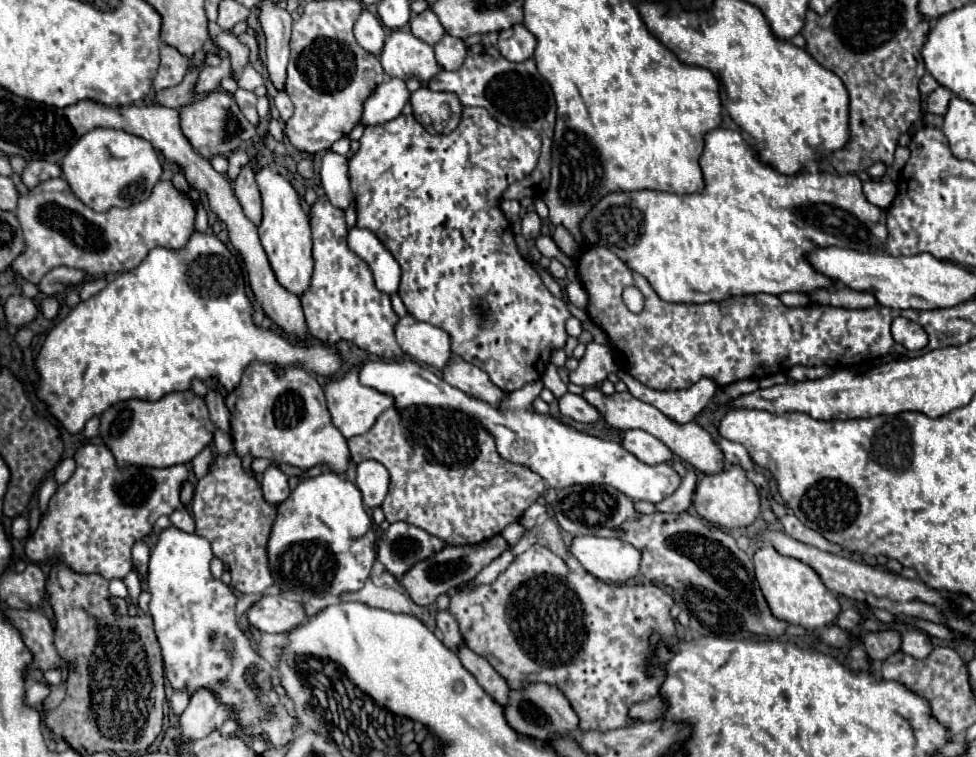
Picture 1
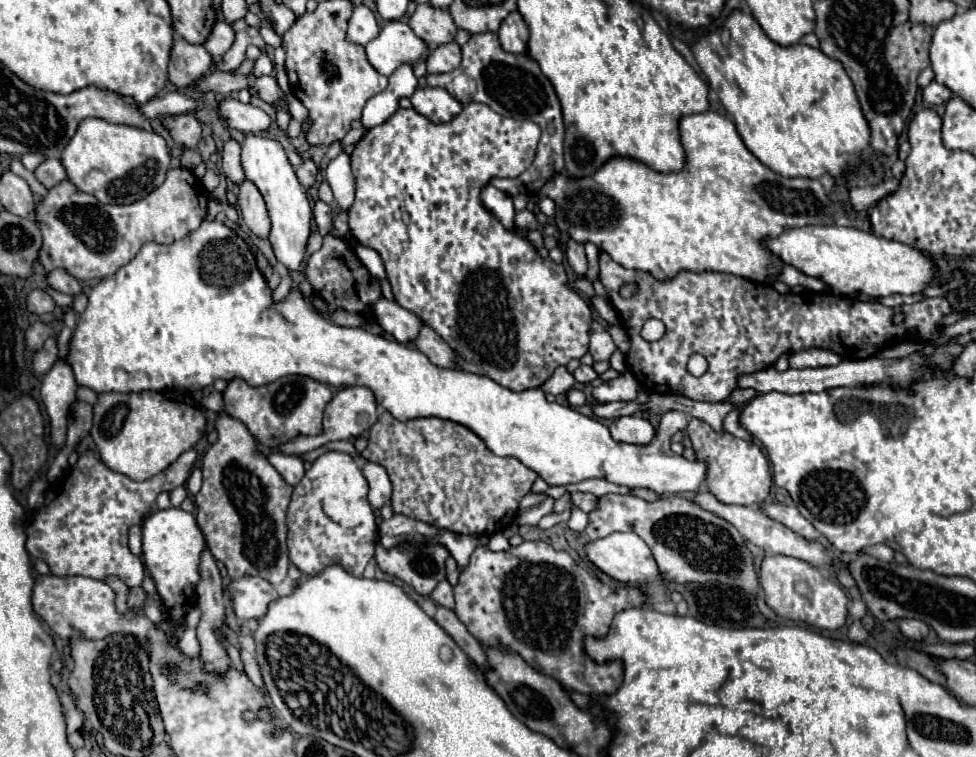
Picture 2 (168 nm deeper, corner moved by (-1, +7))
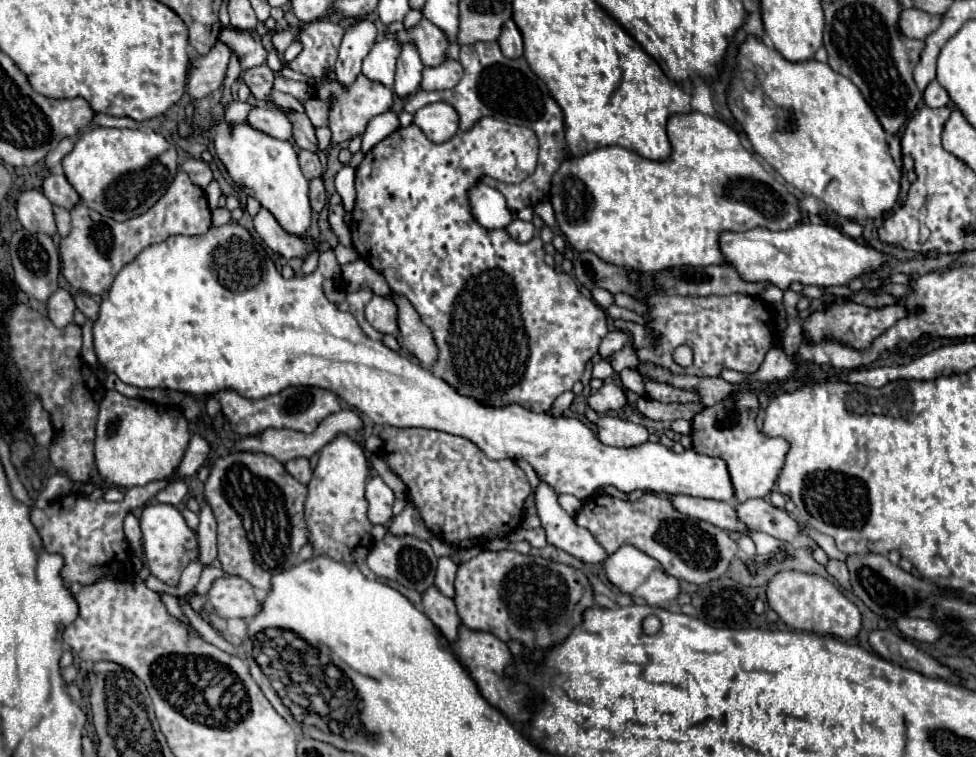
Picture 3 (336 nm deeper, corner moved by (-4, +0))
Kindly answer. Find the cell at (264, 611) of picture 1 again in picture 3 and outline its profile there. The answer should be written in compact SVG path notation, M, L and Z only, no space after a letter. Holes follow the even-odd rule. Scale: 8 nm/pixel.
M240 577L216 579L208 591L208 601L224 619L252 619L260 611L260 601L254 597L254 587Z

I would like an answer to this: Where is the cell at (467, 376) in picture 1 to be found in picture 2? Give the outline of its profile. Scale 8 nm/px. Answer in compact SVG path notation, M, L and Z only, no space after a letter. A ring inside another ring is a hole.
M427 324L421 326L419 336L413 342L433 364L443 366L443 368L451 368L455 366L455 356L453 350L449 348L449 344L445 344L445 340L441 336L437 336L437 332L433 332Z

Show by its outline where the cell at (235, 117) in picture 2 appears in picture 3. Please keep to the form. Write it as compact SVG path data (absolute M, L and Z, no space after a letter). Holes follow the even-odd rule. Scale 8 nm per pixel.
M258 105L254 107L248 117L246 117L246 123L250 127L256 127L258 131L264 131L266 135L272 135L276 139L290 139L292 137L292 125L290 121L286 119L284 113L276 111L276 109L270 109L270 107L264 107L264 105Z

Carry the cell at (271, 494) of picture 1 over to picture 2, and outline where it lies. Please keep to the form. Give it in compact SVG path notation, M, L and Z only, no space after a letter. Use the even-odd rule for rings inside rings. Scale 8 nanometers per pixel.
M271 452L269 454L269 462L277 468L277 472L281 472L285 482L291 484L291 486L295 486L305 474L303 460L297 458L297 456L285 456L281 452Z

